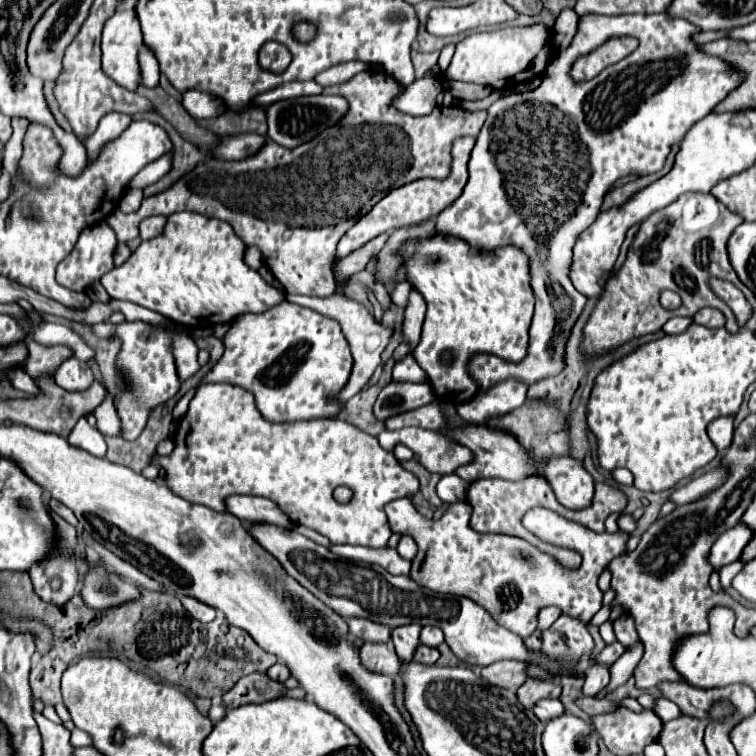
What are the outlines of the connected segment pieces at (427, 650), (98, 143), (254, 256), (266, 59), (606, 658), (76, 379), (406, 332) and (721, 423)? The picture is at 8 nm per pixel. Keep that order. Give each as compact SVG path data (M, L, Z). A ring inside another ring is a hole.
M419 645L413 655L413 661L423 663L423 665L433 665L437 659L439 659L439 651L433 647L427 647L427 645Z
M117 111L107 113L107 115L99 121L97 129L95 129L87 139L83 139L83 145L85 145L87 153L89 153L91 157L95 157L95 155L99 153L99 149L101 149L107 141L115 139L115 137L119 135L119 131L125 131L129 123L131 123L131 115L117 113Z
M249 245L247 247L247 261L245 261L249 267L253 267L253 269L259 269L261 265L263 265L263 257L261 257L261 251L257 249L257 247L253 247L253 245Z
M268 41L259 52L259 64L262 69L273 73L282 73L291 63L289 50L276 41Z
M619 641L609 643L609 645L599 653L597 661L599 661L599 663L609 663L609 665L613 665L613 663L623 655L623 651L625 651L625 647L623 647Z
M71 357L59 365L55 381L67 391L83 391L93 383L93 373L87 363Z
M411 291L409 303L405 307L405 319L403 319L403 341L411 347L409 355L413 353L413 347L421 339L423 321L425 321L425 301L417 291Z
M725 415L725 417L719 417L719 419L711 421L709 427L707 427L707 433L709 433L711 441L715 443L715 447L719 451L725 451L729 447L729 443L731 443L731 437L733 437L733 421L735 421L735 417Z

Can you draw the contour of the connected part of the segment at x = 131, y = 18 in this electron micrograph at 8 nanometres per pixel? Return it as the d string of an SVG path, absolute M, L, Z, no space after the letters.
M133 11L115 13L105 23L101 37L101 65L107 77L135 91L139 83L137 51L141 45L141 27Z

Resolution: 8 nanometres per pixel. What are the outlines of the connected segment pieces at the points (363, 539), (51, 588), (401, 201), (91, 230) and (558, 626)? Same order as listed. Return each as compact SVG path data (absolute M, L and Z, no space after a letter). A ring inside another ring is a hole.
M207 383L197 389L195 397L189 403L187 415L179 423L173 453L167 457L153 455L151 463L165 471L167 487L175 495L191 503L207 505L213 511L227 513L225 499L229 495L235 493L261 495L275 501L289 515L293 523L315 529L321 535L329 537L333 543L367 545L367 547L385 547L389 541L391 529L385 519L385 503L413 495L419 489L417 477L405 471L397 463L393 453L383 451L375 437L353 427L351 423L335 417L321 417L321 419L293 421L293 423L271 423L259 413L255 397L251 393L225 383ZM339 485L345 485L353 491L351 501L347 503L335 501L333 489Z
M51 513L51 517L57 523L59 547L51 559L43 561L41 565L31 567L29 577L33 583L33 591L37 593L39 599L51 605L63 605L67 603L67 599L71 599L71 595L75 595L75 587L79 581L75 559L73 559L77 531L59 515Z
M459 137L453 143L451 149L451 171L447 175L447 179L439 181L439 179L417 179L411 181L403 187L397 187L395 191L389 191L367 215L363 215L363 219L359 219L359 223L355 223L339 241L339 251L337 257L345 257L351 251L359 249L361 245L365 245L369 239L385 233L385 231L393 231L405 225L415 225L425 221L431 215L439 215L443 209L447 209L447 205L451 205L461 193L463 187L467 183L467 161L469 161L469 153L473 149L475 139L473 137Z
M101 221L101 223L93 225L93 227L87 227L81 233L75 249L59 263L59 267L57 267L57 283L71 289L71 291L81 291L81 293L87 291L89 285L93 285L105 273L115 269L115 259L113 259L115 247L117 247L117 235L105 221Z
M561 615L549 629L543 631L543 653L551 659L567 663L571 671L587 671L591 663L579 663L581 659L591 659L595 641L587 625L569 615Z

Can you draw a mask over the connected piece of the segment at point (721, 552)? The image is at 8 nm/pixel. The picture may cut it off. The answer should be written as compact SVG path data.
M739 523L733 529L729 529L727 533L723 533L711 547L711 553L709 553L711 567L715 571L719 571L721 567L737 561L741 557L741 551L745 549L745 545L749 543L751 537L753 537L753 533L743 523Z

